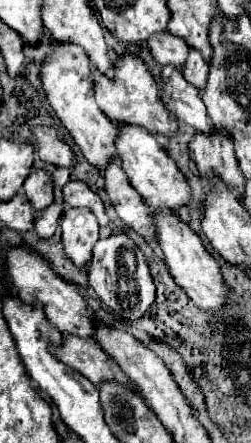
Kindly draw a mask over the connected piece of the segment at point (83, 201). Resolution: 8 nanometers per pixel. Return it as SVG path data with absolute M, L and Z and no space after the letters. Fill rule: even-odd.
M70 181L64 187L64 201L72 207L88 207L96 217L100 227L108 227L108 215L104 211L102 199L82 181Z

